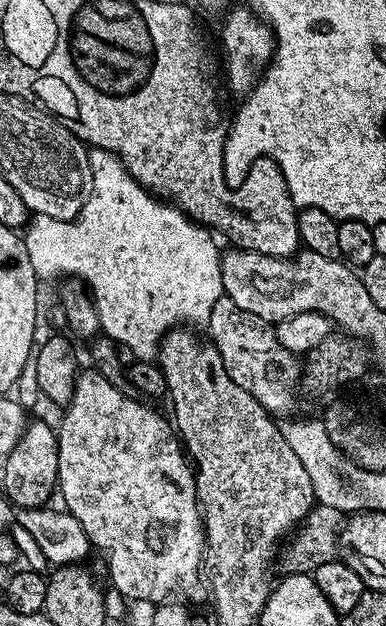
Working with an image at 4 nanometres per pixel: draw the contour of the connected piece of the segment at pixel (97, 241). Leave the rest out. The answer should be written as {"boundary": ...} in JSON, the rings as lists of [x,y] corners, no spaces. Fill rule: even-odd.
{"boundary":[[[92,149],[88,162],[92,168],[92,194],[80,214],[73,221],[33,216],[26,226],[22,243],[37,278],[58,277],[63,272],[68,277],[81,277],[96,304],[103,336],[117,346],[125,345],[133,358],[150,361],[157,356],[165,333],[177,327],[207,326],[214,303],[224,296],[220,266],[222,249],[208,241],[209,234],[187,213],[180,212],[175,205],[165,203],[137,183],[116,154]]]}

